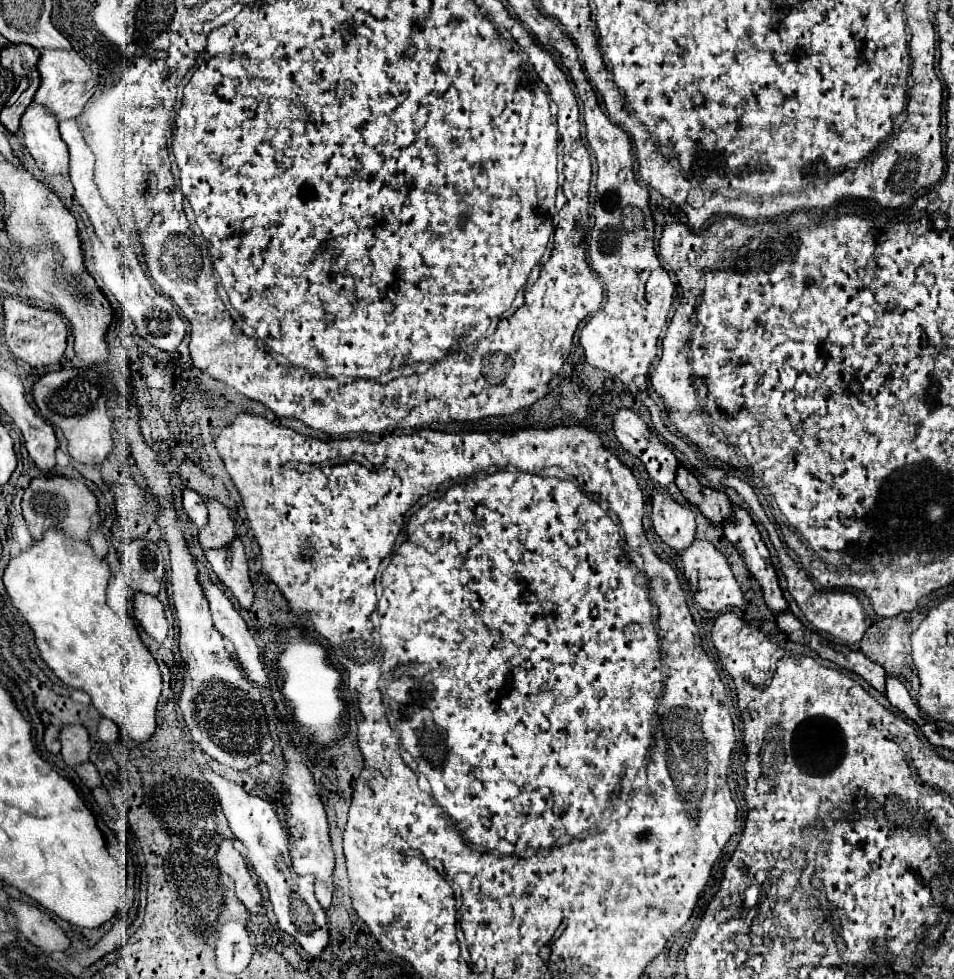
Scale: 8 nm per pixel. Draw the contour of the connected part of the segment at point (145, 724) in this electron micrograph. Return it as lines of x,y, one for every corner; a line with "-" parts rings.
48,530
44,534
44,538
36,544
32,544
28,550
24,550
20,556
16,556
14,560
10,560
6,572
4,572
4,586
6,586
6,592
12,600
12,604
16,606
18,610
18,616
30,626
32,634
34,634
34,640
36,640
36,648
38,648
38,654
40,658
48,664
48,668
70,688
76,688
76,690
82,690
90,696
92,700
92,706
98,710
98,714
102,718
108,718
112,720
118,728
120,728
120,734
130,738
132,742
146,742
154,736
154,730
156,730
156,704
158,704
158,698
160,698
160,690
162,690
162,678
160,678
160,670
158,670
158,664
154,660
154,656
148,652
148,648
142,644
140,636
138,636
138,630
134,626
134,620
128,616
128,614
122,614
118,616
108,604
106,604
106,586
108,586
108,578
110,578
110,568
108,568
108,562
106,560
100,560
94,556
92,552
92,546
90,544
84,544
80,540
72,540
68,536
64,536
62,532
58,530

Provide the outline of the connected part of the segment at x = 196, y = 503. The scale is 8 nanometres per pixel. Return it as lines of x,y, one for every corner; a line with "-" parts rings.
186,488
182,494
184,494
184,510
186,510
186,514
190,516
190,520
192,520
198,528
206,526
208,510
206,510
206,504
204,504
202,496
200,496
198,492
190,490
190,488

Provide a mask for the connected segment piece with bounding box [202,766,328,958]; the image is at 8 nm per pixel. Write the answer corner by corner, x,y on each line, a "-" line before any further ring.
208,766
202,768
202,774
206,780
218,790
219,804
230,822
230,828
236,836
236,840
246,848
248,862
254,868
254,872
262,878
262,882
268,888
270,902
274,908
274,914
278,918
278,926
290,934
310,956
320,956
324,948
328,946
328,924
326,914
318,900
314,898
314,878
300,878
292,872
292,860
288,852
288,830
280,822
276,808
270,800
260,796
250,796
244,792
242,786
236,786
216,772
212,772

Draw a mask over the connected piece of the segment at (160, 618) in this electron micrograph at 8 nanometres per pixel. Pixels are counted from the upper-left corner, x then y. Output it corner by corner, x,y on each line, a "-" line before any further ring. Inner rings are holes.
136,592
134,594
134,616
138,620
138,624
156,640
156,642
164,642
166,640
166,632
168,632
168,622
164,616
164,606
162,602
152,596
152,594
144,594
144,592

